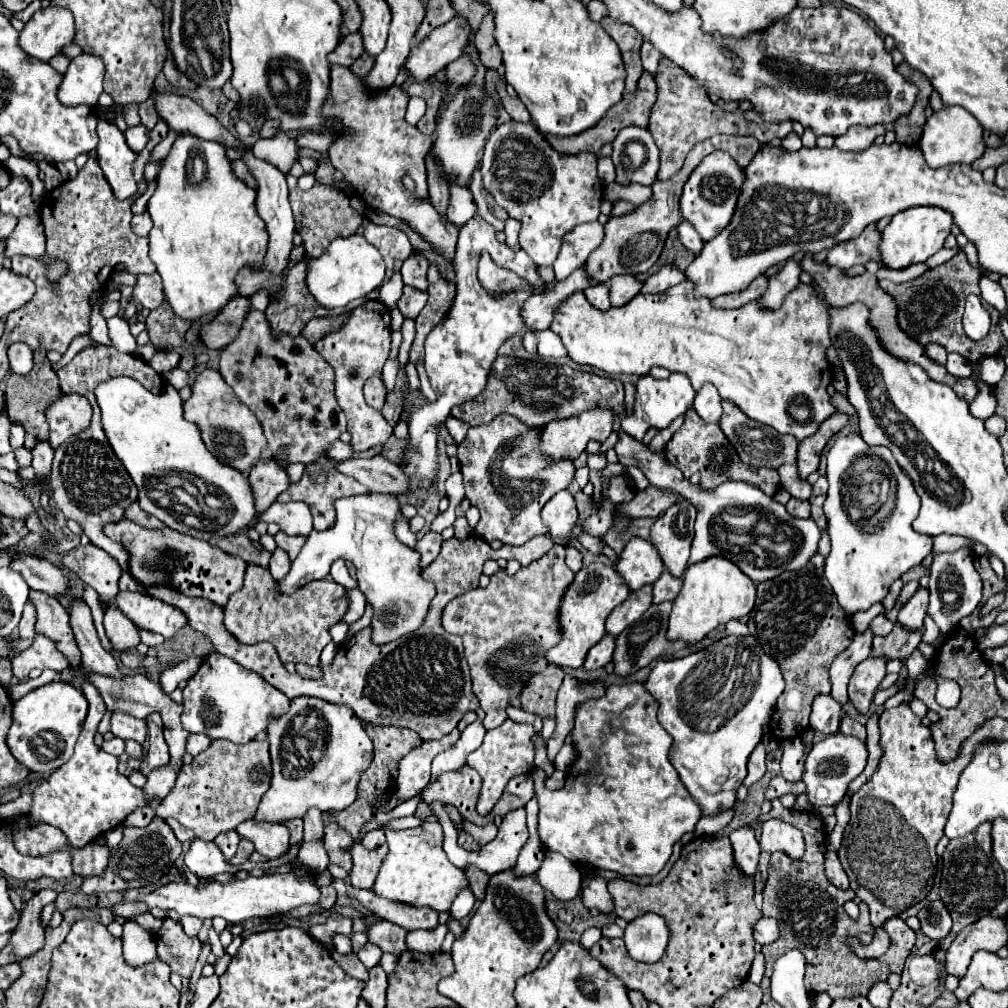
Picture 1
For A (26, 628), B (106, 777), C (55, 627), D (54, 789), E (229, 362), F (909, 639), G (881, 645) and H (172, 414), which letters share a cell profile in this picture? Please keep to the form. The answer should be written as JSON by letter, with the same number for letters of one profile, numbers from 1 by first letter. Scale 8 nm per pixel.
{"A":1,"B":2,"C":3,"D":2,"E":4,"F":5,"G":5,"H":6}

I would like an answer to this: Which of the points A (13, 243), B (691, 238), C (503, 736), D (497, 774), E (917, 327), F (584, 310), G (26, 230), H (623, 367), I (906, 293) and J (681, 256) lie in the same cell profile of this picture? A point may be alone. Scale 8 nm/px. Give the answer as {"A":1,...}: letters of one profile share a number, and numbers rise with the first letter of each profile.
{"A":1,"B":2,"C":3,"D":3,"E":4,"F":5,"G":1,"H":5,"I":4,"J":6}

